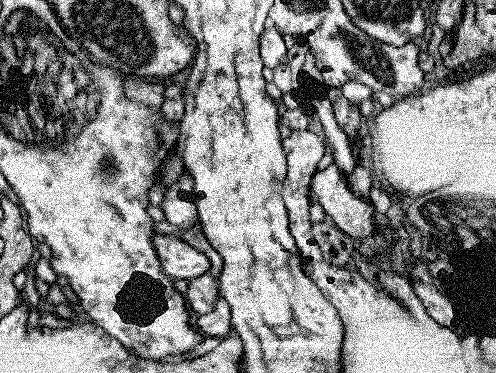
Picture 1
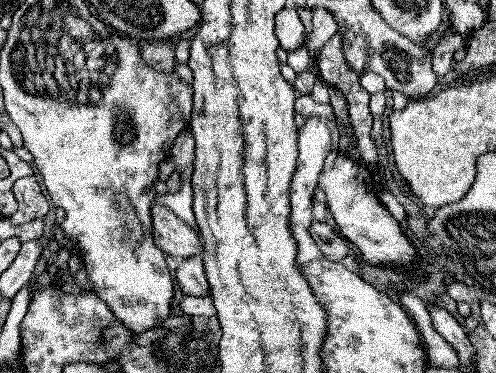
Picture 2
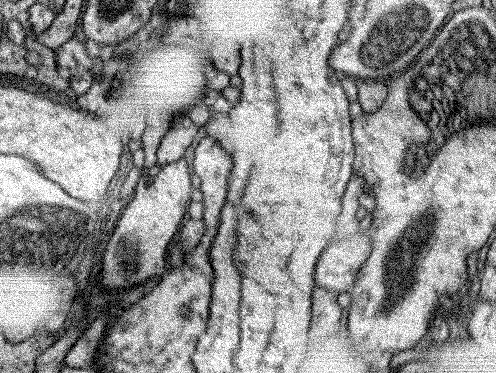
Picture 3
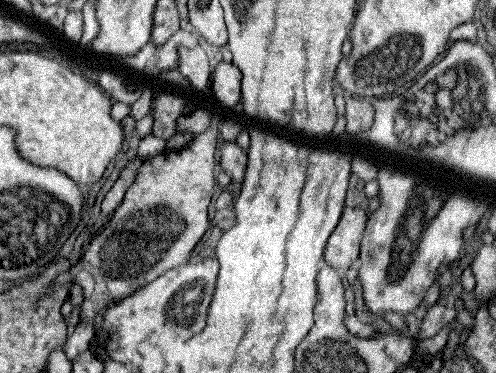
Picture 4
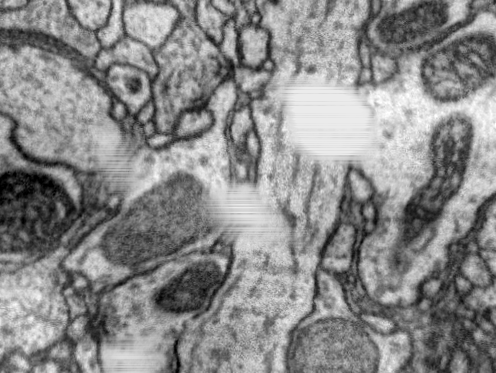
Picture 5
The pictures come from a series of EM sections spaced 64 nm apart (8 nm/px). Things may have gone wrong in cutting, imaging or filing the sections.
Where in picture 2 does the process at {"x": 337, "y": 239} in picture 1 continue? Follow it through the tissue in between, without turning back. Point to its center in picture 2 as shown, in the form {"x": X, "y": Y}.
{"x": 333, "y": 245}

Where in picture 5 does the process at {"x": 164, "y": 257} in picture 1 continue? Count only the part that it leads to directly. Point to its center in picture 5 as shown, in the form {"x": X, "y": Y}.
{"x": 338, "y": 256}

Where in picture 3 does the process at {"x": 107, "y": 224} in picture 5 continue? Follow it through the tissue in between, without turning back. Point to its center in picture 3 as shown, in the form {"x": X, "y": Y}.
{"x": 139, "y": 247}

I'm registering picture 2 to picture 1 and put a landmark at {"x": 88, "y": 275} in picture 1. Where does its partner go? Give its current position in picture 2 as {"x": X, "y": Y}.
{"x": 92, "y": 238}

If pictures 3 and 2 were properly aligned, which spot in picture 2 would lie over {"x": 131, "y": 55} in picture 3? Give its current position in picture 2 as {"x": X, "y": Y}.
{"x": 387, "y": 41}

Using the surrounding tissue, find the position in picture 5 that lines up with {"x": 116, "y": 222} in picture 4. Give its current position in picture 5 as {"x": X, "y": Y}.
{"x": 129, "y": 211}

